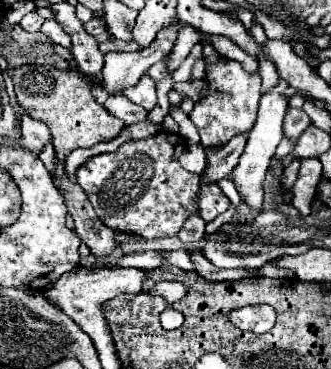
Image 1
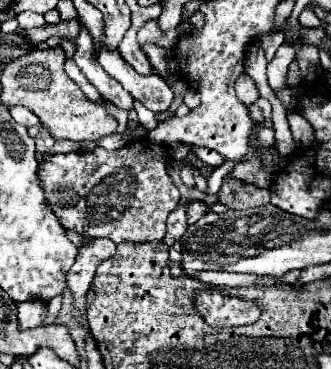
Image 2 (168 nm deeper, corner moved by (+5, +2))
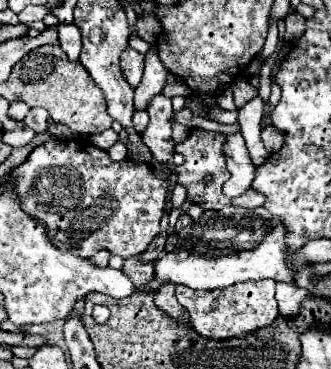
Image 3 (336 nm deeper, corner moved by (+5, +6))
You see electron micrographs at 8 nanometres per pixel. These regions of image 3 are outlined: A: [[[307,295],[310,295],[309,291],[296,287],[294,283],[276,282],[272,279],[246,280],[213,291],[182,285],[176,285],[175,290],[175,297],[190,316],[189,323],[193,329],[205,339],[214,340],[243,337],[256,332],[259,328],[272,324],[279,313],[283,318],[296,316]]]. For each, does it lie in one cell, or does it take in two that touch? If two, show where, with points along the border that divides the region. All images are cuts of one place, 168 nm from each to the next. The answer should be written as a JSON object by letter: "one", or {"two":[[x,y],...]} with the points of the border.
{"A":{"two":[[276,282],[275,298],[277,309],[280,312]]}}

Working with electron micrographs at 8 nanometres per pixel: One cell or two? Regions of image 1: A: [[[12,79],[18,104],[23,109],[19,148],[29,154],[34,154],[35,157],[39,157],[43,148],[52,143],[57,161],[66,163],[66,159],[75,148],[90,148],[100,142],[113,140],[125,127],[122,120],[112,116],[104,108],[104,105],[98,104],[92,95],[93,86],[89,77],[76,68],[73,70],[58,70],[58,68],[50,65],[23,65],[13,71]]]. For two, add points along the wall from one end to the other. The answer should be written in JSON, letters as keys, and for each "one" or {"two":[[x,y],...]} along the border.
{"A":{"two":[[23,113],[25,112],[32,118],[40,120],[45,125],[49,130],[51,142]]}}

